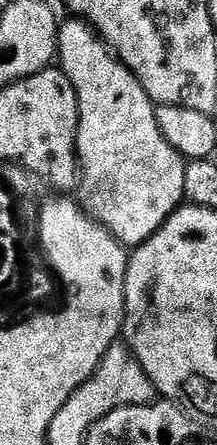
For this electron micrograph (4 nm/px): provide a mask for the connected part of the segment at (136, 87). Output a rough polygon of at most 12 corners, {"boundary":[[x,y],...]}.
{"boundary":[[91,24],[58,28],[78,203],[125,246],[185,203],[183,156]]}

